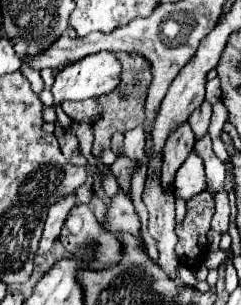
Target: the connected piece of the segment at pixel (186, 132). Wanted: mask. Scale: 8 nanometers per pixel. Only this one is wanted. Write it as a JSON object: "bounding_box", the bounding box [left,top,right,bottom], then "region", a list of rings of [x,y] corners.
{"bounding_box":[161,123,193,191],"region":[[[183,123],[177,127],[177,131],[167,139],[165,149],[163,149],[163,169],[161,169],[161,185],[165,191],[173,189],[173,179],[177,169],[183,165],[187,155],[193,151],[193,131],[189,123]]]}

